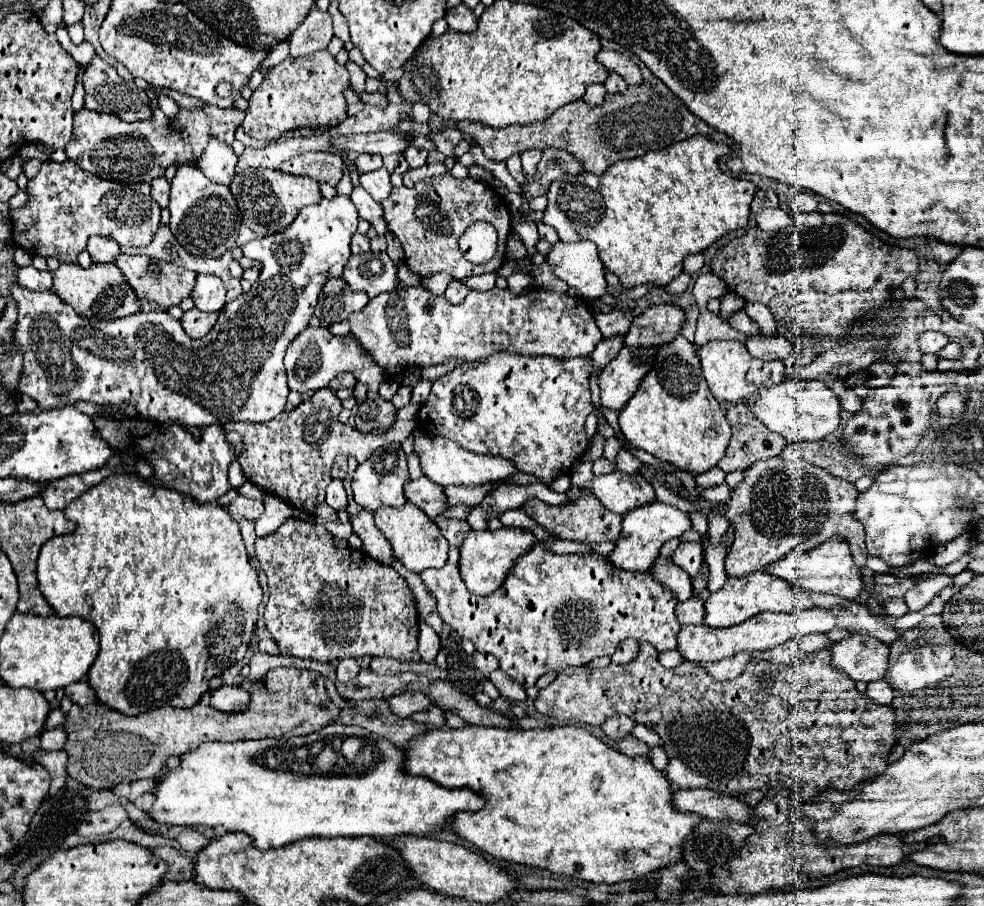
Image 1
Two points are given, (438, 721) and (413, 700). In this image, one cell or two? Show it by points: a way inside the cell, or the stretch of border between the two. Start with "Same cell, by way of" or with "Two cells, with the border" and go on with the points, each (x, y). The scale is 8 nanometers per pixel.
Two cells, with the border (411, 718), (413, 714), (419, 712), (426, 712), (433, 704)

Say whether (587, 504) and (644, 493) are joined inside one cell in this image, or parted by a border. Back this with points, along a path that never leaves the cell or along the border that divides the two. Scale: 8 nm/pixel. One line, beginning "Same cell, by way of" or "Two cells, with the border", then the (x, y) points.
Two cells, with the border (590, 487), (594, 495), (600, 500), (600, 503), (609, 512), (623, 516)

